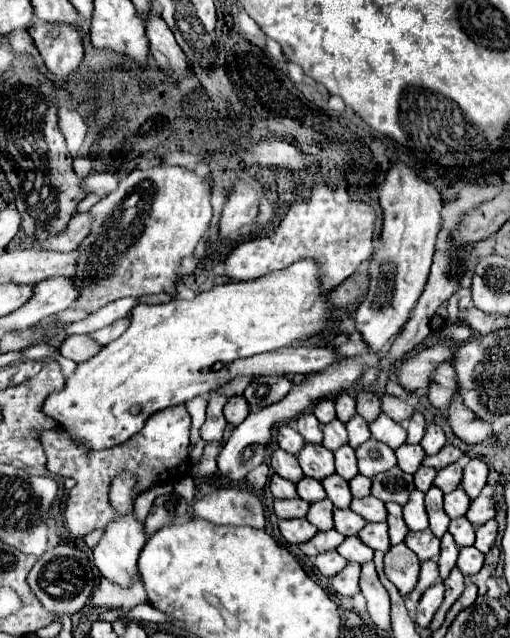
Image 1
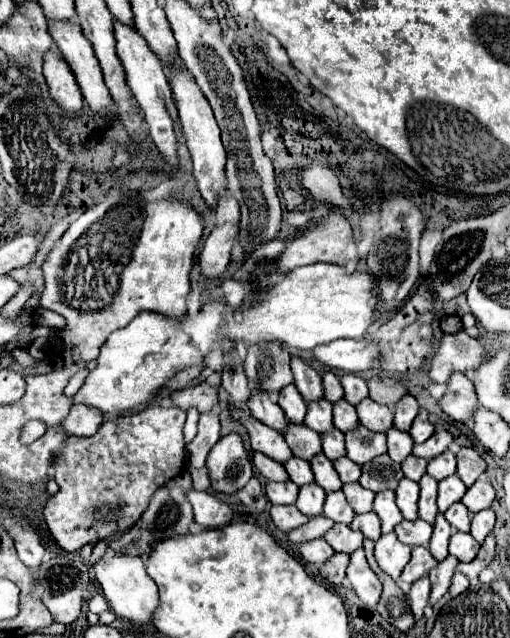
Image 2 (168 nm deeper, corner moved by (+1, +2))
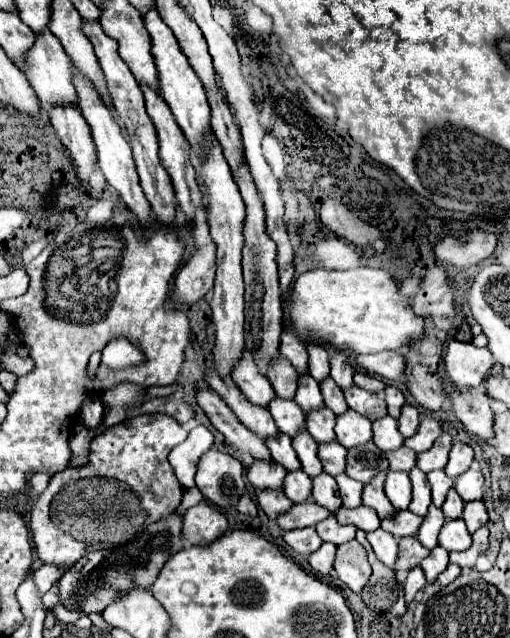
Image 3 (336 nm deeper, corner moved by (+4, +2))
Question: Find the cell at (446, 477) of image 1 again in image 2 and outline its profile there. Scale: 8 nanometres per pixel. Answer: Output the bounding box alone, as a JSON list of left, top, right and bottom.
[427,450,455,480]

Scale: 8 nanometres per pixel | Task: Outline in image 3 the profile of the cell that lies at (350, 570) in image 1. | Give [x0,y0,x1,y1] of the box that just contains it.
[310,542,336,576]

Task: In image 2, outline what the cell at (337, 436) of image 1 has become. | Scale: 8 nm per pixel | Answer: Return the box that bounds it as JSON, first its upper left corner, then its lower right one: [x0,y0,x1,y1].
[305,400,333,434]

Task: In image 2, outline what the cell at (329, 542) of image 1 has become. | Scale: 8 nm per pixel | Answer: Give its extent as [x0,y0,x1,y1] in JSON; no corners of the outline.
[287,514,333,544]

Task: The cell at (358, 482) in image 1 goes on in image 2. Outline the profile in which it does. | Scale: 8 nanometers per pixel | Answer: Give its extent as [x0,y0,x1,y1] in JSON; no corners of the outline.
[333,456,361,482]

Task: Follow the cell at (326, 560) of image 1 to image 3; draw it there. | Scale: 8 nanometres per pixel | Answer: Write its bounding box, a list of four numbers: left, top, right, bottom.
[284,528,322,556]

